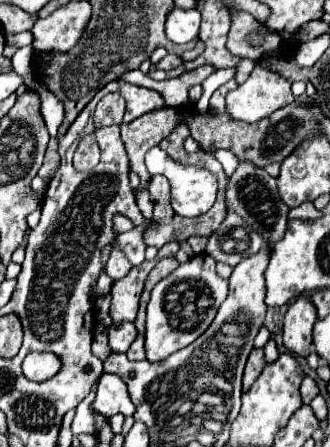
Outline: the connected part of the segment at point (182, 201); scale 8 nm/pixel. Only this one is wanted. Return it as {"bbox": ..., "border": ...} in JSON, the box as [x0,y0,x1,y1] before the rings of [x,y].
{"bbox":[146,146,218,218],"border":[[[154,146],[154,148],[148,150],[148,154],[146,154],[146,168],[148,168],[150,176],[162,174],[162,176],[168,178],[168,182],[172,186],[171,206],[177,214],[193,218],[206,213],[213,206],[216,200],[218,184],[216,184],[216,176],[209,170],[174,162],[160,146]]]}

